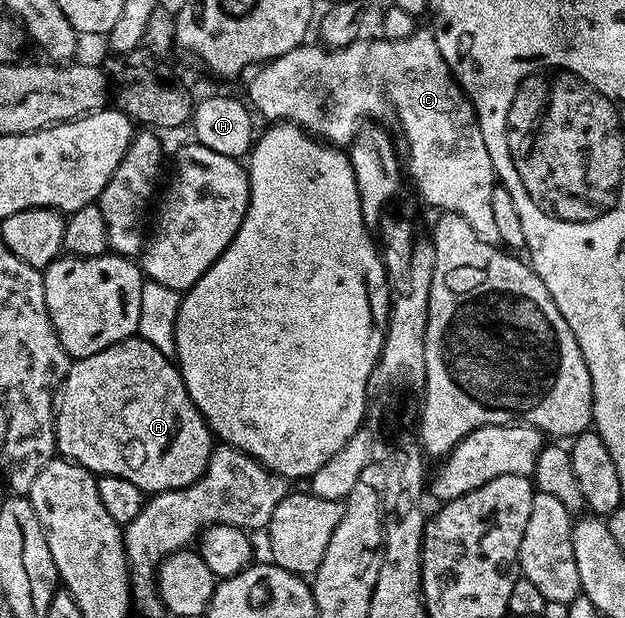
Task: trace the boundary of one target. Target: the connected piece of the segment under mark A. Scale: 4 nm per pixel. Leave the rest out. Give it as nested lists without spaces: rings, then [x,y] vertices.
[[[138,338],[123,340],[72,363],[57,392],[53,427],[55,446],[62,459],[80,464],[96,477],[126,478],[144,494],[177,490],[201,478],[213,447],[212,430],[193,398],[189,398],[176,361]]]

